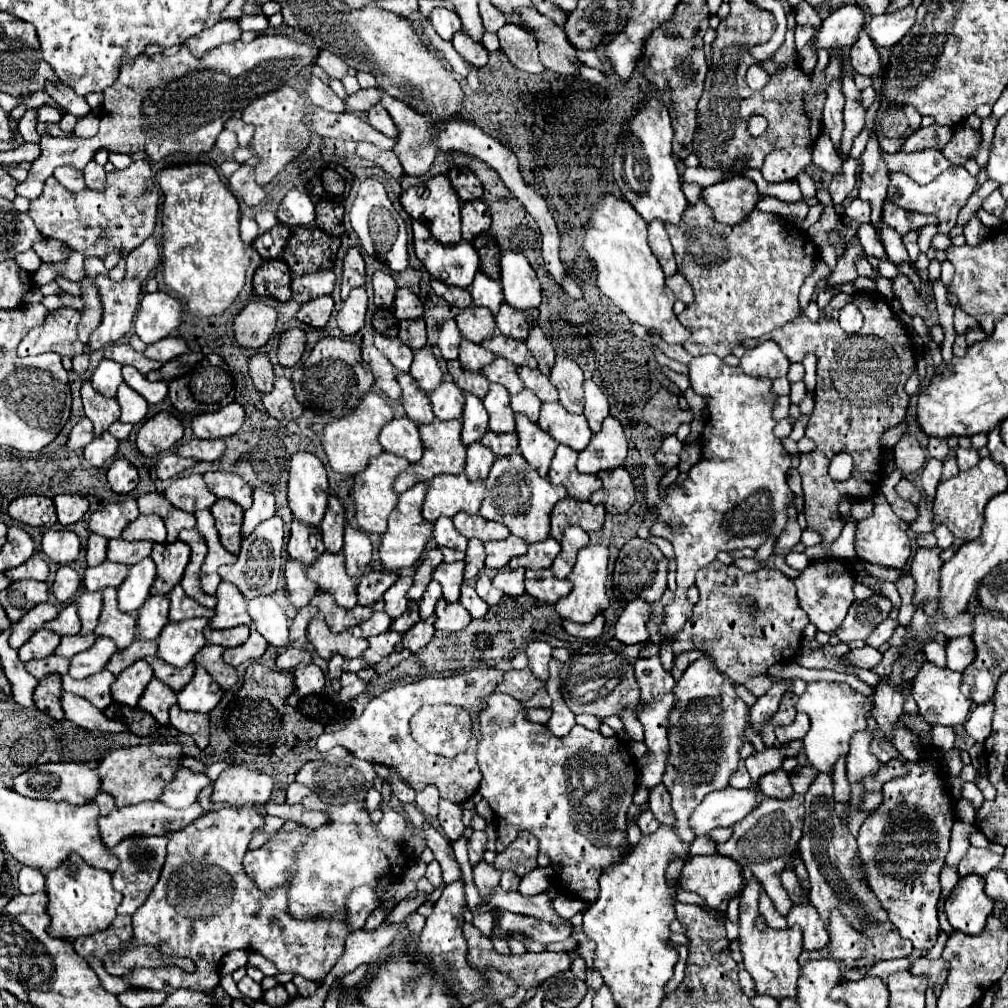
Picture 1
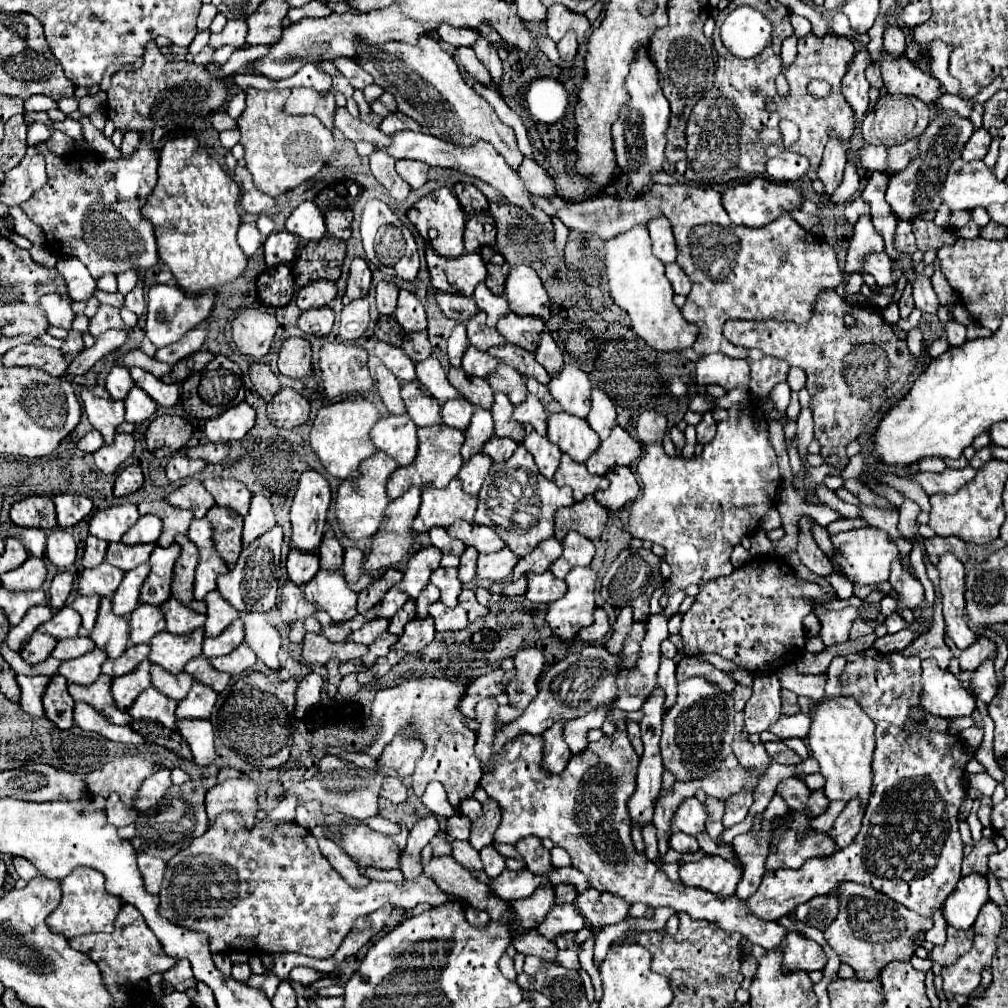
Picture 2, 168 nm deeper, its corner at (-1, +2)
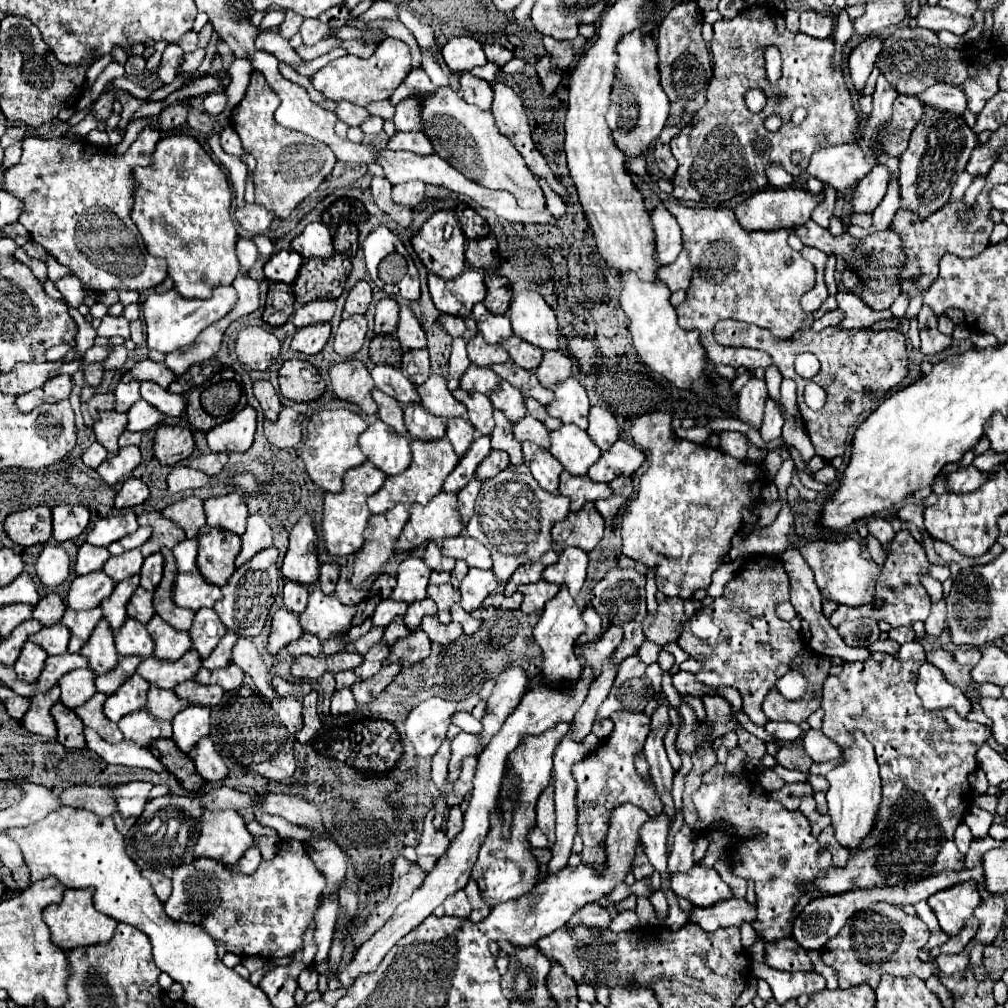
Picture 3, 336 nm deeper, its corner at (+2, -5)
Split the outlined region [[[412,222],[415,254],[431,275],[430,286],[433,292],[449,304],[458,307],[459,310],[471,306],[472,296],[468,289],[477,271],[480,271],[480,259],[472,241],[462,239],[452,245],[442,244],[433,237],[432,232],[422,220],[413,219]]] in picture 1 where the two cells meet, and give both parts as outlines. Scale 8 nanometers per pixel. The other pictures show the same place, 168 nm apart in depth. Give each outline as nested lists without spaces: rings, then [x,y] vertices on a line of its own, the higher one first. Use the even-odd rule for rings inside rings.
[[[412,220],[411,228],[413,229],[413,241],[415,244],[415,254],[417,259],[423,263],[429,275],[448,284],[463,289],[469,289],[477,271],[480,271],[480,259],[475,250],[472,241],[460,240],[455,244],[442,244],[433,237],[427,225],[422,220]]]
[[[432,277],[430,286],[437,296],[440,296],[440,298],[446,302],[449,302],[449,304],[458,307],[459,310],[472,305],[472,296],[468,289],[449,286],[448,284],[445,284],[445,282]]]

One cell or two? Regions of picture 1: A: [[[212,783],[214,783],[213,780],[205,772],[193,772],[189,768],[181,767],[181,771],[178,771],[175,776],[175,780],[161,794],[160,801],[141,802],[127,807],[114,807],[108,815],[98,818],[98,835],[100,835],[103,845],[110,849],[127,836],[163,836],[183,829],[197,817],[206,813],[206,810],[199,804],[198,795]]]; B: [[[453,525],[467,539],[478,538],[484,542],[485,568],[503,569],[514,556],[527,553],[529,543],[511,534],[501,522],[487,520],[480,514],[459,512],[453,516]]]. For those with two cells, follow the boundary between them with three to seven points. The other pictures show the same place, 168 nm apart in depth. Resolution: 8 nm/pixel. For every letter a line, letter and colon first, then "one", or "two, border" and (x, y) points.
A: two, border (160, 801), (174, 808), (186, 808), (192, 803), (197, 802)
B: two, border (509, 532), (502, 539), (484, 542)

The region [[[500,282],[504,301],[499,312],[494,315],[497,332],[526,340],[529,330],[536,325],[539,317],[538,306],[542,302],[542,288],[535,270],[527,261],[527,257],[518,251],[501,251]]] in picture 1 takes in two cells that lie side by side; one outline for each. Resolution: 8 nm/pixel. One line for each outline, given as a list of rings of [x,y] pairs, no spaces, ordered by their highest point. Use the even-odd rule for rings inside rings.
[[[501,251],[500,282],[504,301],[521,310],[538,308],[542,288],[527,257],[518,251]]]
[[[505,301],[501,303],[499,312],[494,315],[497,332],[526,340],[529,330],[536,325],[539,317],[538,308],[521,310],[509,307]]]

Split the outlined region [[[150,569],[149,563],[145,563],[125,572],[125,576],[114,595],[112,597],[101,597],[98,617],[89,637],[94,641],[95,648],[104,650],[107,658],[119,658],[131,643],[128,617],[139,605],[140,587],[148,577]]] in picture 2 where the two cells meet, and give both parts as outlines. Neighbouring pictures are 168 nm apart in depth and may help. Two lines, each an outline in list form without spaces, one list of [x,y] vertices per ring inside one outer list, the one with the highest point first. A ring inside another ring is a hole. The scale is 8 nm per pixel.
[[[145,563],[125,572],[120,586],[111,597],[114,614],[128,618],[132,611],[138,607],[140,587],[148,577],[150,569],[149,563]]]
[[[101,597],[98,617],[89,637],[95,648],[104,650],[107,658],[119,658],[129,647],[129,619],[114,614],[111,597]]]

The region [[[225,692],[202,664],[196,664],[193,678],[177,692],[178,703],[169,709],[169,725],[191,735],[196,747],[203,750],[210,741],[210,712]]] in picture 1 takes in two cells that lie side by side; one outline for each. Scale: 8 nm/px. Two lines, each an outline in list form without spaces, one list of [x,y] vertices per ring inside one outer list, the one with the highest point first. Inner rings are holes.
[[[196,664],[193,678],[177,692],[178,705],[185,711],[210,713],[225,692],[202,664]]]
[[[178,703],[169,709],[169,725],[178,733],[185,733],[194,738],[196,747],[203,750],[210,741],[210,713],[183,710]]]

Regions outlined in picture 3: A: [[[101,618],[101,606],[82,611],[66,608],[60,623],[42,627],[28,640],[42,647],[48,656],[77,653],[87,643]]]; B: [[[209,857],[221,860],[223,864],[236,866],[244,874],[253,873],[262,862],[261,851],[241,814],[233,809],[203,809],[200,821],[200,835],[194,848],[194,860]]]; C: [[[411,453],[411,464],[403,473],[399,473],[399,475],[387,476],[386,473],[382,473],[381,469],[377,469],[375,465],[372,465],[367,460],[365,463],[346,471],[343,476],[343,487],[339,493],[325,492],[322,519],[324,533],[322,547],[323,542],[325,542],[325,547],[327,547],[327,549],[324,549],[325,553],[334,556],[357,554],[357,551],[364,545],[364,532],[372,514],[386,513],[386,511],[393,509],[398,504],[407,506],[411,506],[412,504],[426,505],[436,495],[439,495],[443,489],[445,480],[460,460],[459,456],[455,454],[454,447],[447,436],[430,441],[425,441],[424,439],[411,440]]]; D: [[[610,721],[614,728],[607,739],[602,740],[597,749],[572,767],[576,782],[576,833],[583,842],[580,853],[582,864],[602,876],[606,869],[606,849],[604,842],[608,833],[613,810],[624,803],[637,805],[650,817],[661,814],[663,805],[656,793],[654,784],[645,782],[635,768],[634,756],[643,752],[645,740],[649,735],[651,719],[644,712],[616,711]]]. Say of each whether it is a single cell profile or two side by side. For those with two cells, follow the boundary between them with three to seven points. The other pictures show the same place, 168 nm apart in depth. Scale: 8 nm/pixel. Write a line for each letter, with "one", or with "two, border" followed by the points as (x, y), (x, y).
A: two, border (60, 623), (64, 624), (70, 632), (67, 643), (68, 651)
B: two, border (254, 841), (240, 857), (236, 865)
C: two, border (387, 476), (366, 501), (367, 508), (371, 514)
D: one

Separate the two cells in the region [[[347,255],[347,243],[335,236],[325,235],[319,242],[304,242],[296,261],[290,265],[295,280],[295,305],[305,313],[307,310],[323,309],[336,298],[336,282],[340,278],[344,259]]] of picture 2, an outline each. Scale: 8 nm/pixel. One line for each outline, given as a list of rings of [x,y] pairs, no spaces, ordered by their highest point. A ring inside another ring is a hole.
[[[325,235],[319,242],[304,242],[296,261],[290,265],[296,288],[316,281],[336,283],[347,255],[347,243]]]
[[[312,282],[302,288],[296,288],[295,305],[301,313],[312,309],[323,309],[336,298],[336,294],[337,288],[334,282]]]

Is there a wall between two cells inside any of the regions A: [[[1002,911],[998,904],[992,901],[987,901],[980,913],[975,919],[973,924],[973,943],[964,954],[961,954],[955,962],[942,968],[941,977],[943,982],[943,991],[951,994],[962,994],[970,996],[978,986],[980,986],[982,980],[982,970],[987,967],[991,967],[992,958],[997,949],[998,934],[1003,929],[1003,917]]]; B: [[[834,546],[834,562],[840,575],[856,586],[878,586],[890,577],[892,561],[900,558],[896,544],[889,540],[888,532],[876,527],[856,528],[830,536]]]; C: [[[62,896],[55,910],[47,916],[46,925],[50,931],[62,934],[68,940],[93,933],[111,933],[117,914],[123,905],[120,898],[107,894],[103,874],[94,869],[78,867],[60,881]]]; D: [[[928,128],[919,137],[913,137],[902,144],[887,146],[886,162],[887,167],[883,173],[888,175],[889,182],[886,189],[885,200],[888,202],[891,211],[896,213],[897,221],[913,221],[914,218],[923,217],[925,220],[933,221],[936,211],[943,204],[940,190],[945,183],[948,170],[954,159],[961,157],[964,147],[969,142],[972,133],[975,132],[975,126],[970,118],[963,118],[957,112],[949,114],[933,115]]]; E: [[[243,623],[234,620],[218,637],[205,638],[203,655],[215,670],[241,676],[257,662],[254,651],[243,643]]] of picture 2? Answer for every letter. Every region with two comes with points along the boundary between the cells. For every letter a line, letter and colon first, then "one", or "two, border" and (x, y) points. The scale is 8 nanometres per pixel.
A: one
B: one
C: one
D: two, border (919, 137), (917, 153), (902, 169), (888, 176)
E: two, border (243, 643), (240, 643), (226, 655), (209, 659)

